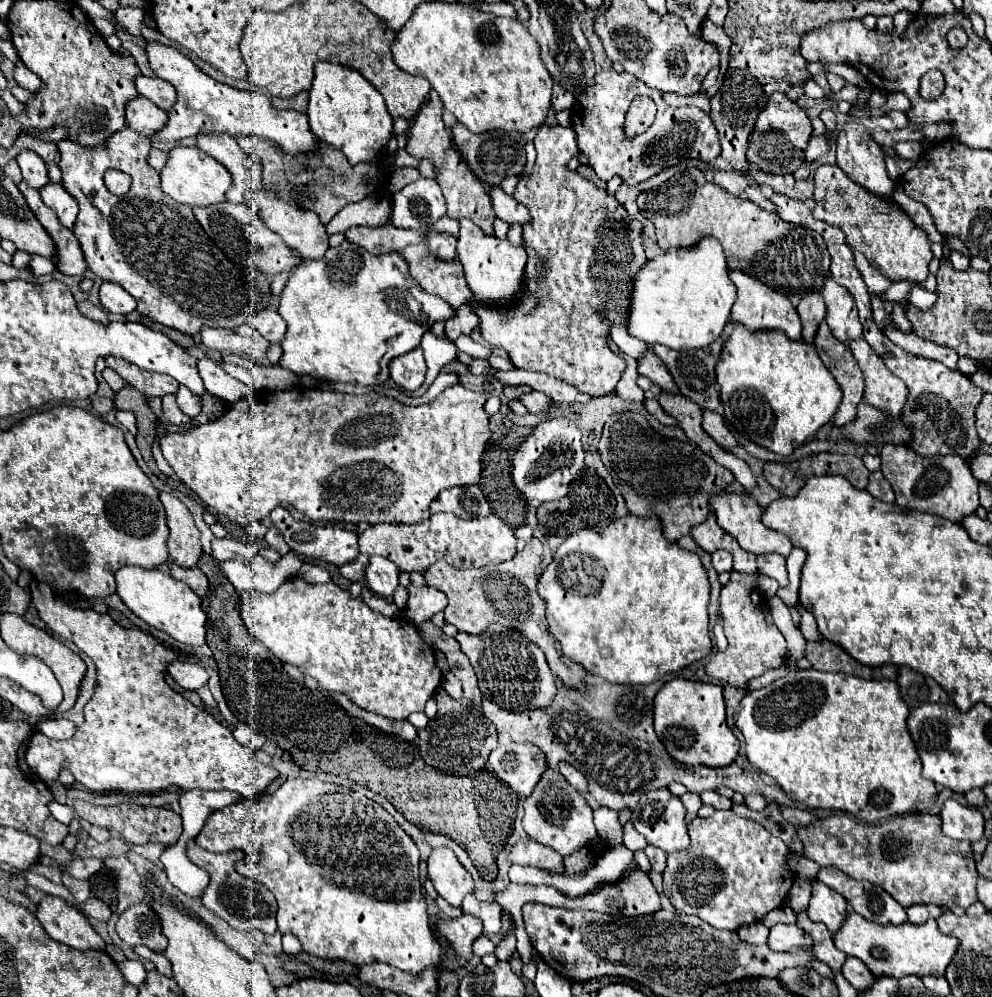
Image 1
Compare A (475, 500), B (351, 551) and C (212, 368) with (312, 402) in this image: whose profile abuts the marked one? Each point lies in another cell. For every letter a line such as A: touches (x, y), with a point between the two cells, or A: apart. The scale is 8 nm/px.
A: touches (448, 488)
B: touches (318, 522)
C: touches (237, 400)

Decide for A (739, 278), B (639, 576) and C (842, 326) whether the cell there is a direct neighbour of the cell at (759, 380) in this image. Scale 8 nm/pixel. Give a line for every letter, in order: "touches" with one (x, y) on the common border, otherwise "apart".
A: touches (767, 330)
B: apart
C: apart

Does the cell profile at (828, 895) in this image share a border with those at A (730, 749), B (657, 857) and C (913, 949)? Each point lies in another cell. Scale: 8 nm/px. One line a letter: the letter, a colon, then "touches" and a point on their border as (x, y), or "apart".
A: apart
B: apart
C: touches (842, 922)

